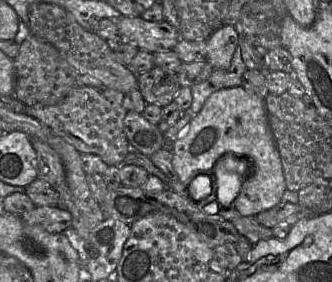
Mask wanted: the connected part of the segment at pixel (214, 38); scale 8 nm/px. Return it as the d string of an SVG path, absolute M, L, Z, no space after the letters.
M225 25L206 40L207 59L213 68L227 70L239 45L240 36L232 25Z

